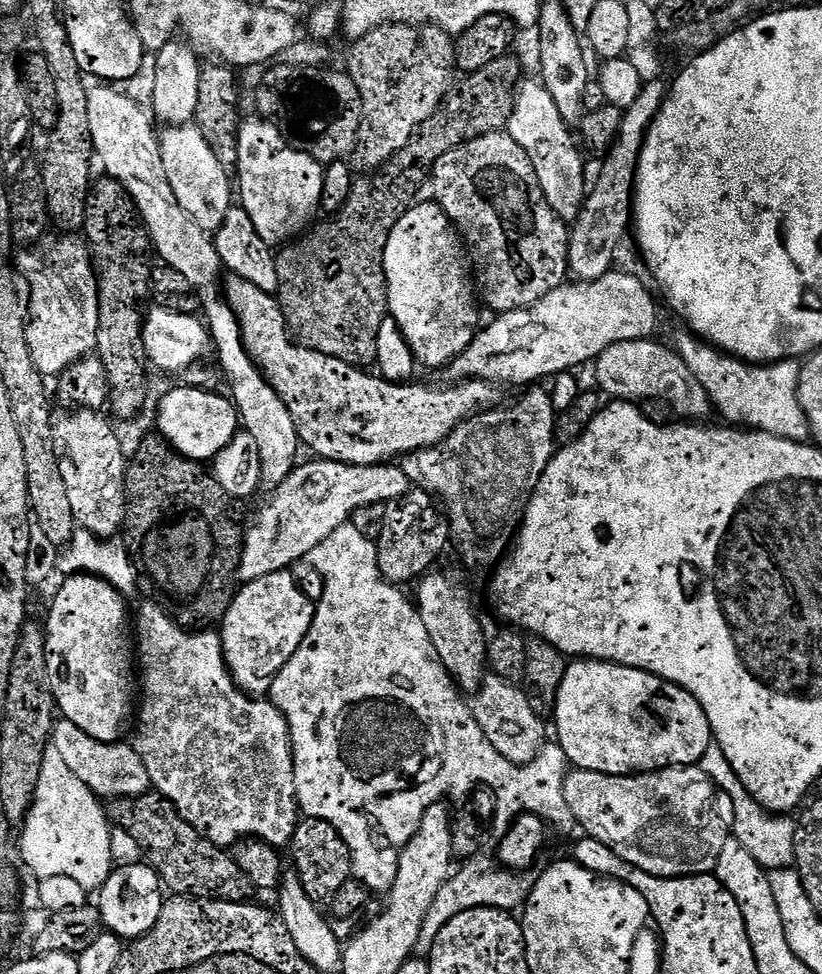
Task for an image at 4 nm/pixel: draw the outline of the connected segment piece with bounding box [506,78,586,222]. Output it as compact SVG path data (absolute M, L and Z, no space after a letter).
M524 78L519 81L514 92L512 112L509 114L506 131L514 138L514 142L518 142L518 146L522 146L522 150L526 150L534 166L534 174L538 174L538 186L542 186L542 194L550 210L554 210L554 214L561 220L572 222L579 216L586 199L585 157L578 147L573 129L572 132L568 129L571 128L569 121L564 120L562 114L558 114L554 98L550 98L543 83L533 80Z

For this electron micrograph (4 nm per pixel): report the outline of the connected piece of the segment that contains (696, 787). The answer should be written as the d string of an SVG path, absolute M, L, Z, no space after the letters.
M689 766L687 768L663 768L657 772L642 772L638 776L607 776L606 774L598 774L597 772L582 772L579 770L569 771L564 778L564 797L566 798L566 806L570 806L573 821L578 825L581 824L585 828L587 835L593 840L602 842L606 846L610 846L610 850L614 850L614 854L618 854L618 858L622 858L626 862L630 862L634 866L638 866L642 870L646 870L652 876L663 876L665 878L675 878L678 876L706 876L716 871L716 863L718 862L718 854L722 854L722 846L726 846L726 842L730 839L730 824L720 813L720 804L716 801L718 797L718 789L716 783L704 773L698 766Z

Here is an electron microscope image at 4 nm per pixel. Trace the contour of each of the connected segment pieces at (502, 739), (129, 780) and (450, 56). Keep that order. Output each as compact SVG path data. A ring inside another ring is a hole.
M491 674L485 675L479 691L471 697L470 707L490 746L494 746L494 750L498 750L498 754L502 754L502 758L512 764L529 764L546 742L545 721L534 710L534 706L530 706L523 687L517 686L513 681Z
M60 718L55 721L50 744L58 750L58 754L62 754L66 766L70 766L75 776L86 782L86 786L95 796L107 798L109 801L125 800L131 796L145 796L152 788L146 766L131 743L98 742L98 738L90 738L86 730L78 730L74 722Z
M383 24L359 37L353 44L356 45L348 52L346 71L354 86L358 86L358 94L362 98L362 118L354 160L367 170L375 170L381 168L395 152L402 150L402 146L406 146L406 142L415 135L416 127L426 122L426 118L430 118L444 103L453 83L456 46L453 37L432 24Z

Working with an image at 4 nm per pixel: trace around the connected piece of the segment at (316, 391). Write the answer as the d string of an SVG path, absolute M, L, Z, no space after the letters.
M229 275L222 284L222 296L227 300L228 305L232 307L232 313L236 315L236 320L240 323L240 333L244 339L244 348L251 354L256 367L264 373L264 377L268 380L268 384L276 391L278 398L282 398L282 402L286 402L286 410L290 410L290 418L294 418L294 426L300 435L301 445L305 449L308 448L319 459L337 460L343 464L383 464L385 462L395 461L397 458L409 456L412 452L420 452L423 448L432 448L435 444L441 444L463 420L469 416L476 415L481 410L487 410L493 406L499 405L501 389L495 383L487 380L466 380L463 382L453 383L452 388L427 388L424 384L416 384L417 382L393 382L385 380L379 374L373 374L371 371L357 368L354 364L347 364L338 358L330 358L330 354L322 354L318 350L310 350L304 348L301 344L296 343L292 338L292 333L288 331L288 323L280 309L280 301L273 293L258 290L258 286L254 286L254 282L246 282L240 276Z

